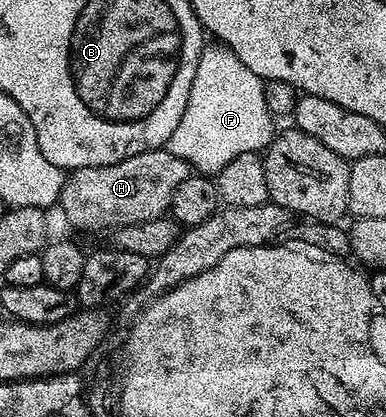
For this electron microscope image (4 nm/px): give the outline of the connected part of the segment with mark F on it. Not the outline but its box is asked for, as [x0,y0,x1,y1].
[165,45,277,177]

